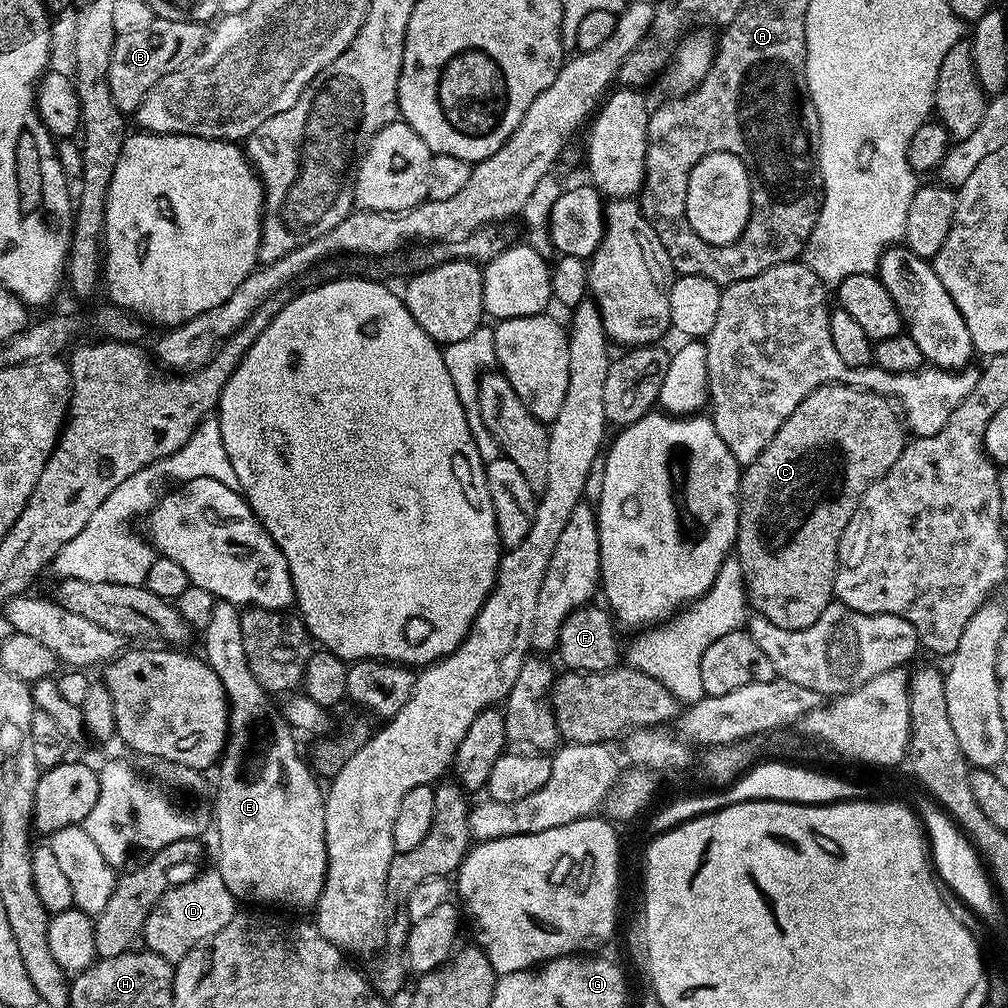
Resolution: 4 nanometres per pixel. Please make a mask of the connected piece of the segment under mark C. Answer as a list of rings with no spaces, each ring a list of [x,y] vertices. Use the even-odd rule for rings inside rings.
[[[824,384],[802,402],[798,402],[798,410],[794,410],[794,414],[790,414],[790,418],[782,422],[778,434],[770,438],[762,454],[758,454],[758,458],[754,458],[754,462],[740,473],[740,513],[734,552],[742,566],[744,591],[748,593],[748,604],[755,615],[765,616],[770,622],[774,622],[774,626],[782,626],[782,630],[802,630],[806,626],[814,626],[814,622],[822,618],[822,610],[826,610],[826,606],[834,600],[834,578],[836,565],[840,563],[840,540],[844,531],[848,529],[848,524],[854,518],[860,499],[866,494],[868,487],[878,478],[882,478],[886,470],[894,466],[894,462],[898,462],[898,454],[902,454],[905,443],[906,425],[897,405],[889,397],[877,392],[855,388],[849,384]]]

